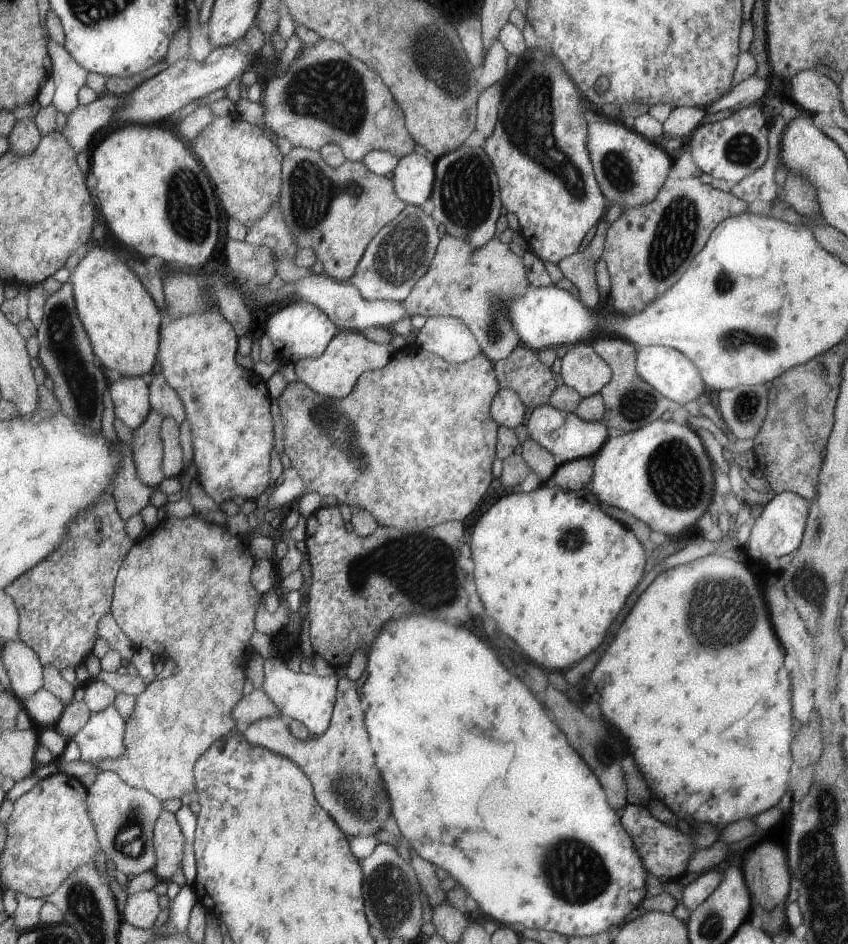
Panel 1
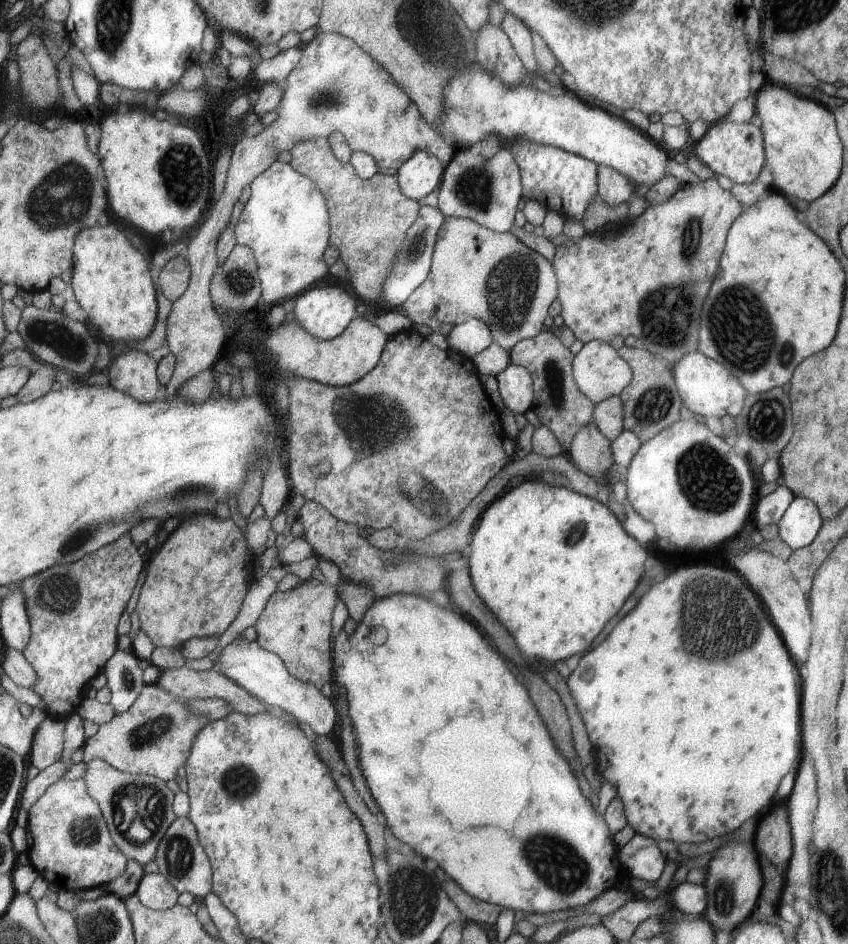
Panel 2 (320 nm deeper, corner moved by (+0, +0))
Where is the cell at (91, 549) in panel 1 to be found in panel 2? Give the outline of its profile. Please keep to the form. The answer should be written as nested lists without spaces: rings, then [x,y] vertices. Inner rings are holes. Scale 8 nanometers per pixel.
[[[126,532],[121,538],[113,541],[98,551],[85,555],[74,563],[59,563],[53,568],[38,572],[26,578],[21,586],[26,596],[26,605],[32,624],[32,637],[24,650],[27,660],[36,668],[37,682],[33,690],[42,701],[45,711],[55,718],[69,718],[83,702],[84,689],[89,687],[95,676],[104,673],[109,659],[118,651],[119,620],[127,608],[127,602],[133,598],[133,592],[145,570],[147,556],[139,554],[139,548],[133,535]]]

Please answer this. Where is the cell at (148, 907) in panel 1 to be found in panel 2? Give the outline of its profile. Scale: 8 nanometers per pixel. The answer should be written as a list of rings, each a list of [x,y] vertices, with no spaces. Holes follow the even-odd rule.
[[[147,873],[136,892],[144,905],[155,910],[173,908],[179,902],[178,889],[164,874]]]

